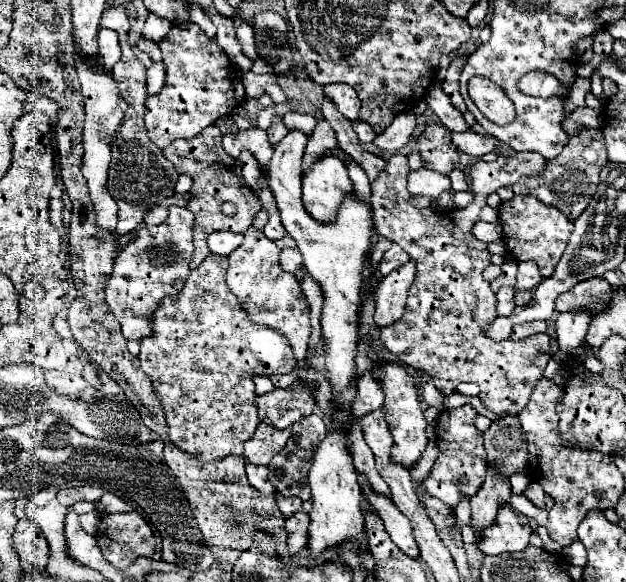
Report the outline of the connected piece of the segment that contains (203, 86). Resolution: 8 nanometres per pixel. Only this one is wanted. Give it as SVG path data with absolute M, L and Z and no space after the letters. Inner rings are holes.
M174 24L160 42L162 60L166 64L164 88L146 100L146 130L148 138L158 148L166 148L172 140L194 138L216 118L229 116L245 97L240 72L234 70L230 56L218 46L216 36L208 38L204 30L194 24ZM182 120L188 126L182 126Z

